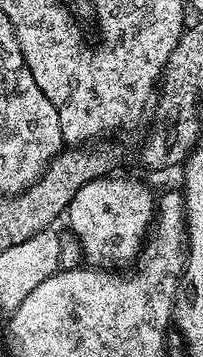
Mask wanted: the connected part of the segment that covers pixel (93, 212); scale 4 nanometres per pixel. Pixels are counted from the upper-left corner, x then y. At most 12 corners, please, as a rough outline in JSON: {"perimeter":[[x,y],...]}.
{"perimeter":[[138,179],[88,181],[69,230],[94,269],[126,269],[156,218]]}

